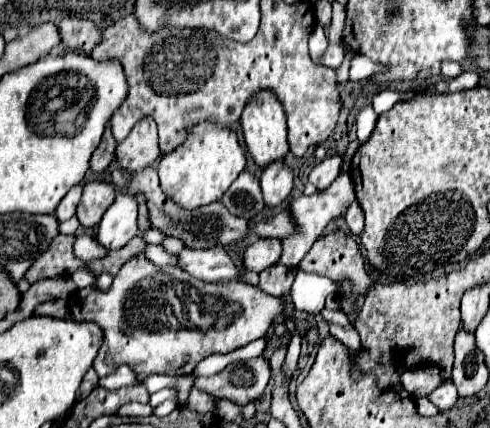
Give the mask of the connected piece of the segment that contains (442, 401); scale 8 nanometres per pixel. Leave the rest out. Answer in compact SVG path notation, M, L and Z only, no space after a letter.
M447 380L447 382L443 382L437 390L433 390L433 392L429 394L429 400L443 412L443 410L449 410L449 408L455 406L455 402L459 400L459 394L457 394L455 384L453 384L451 380Z

